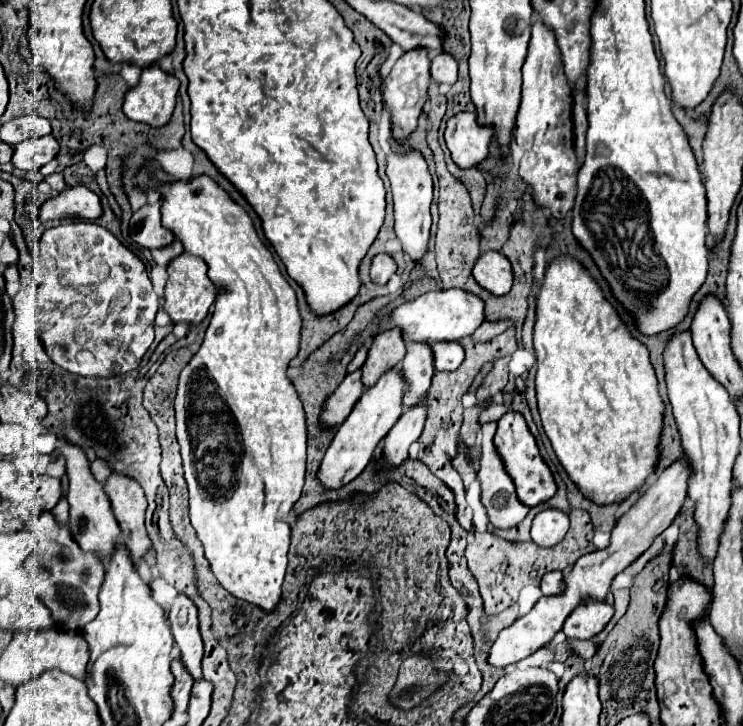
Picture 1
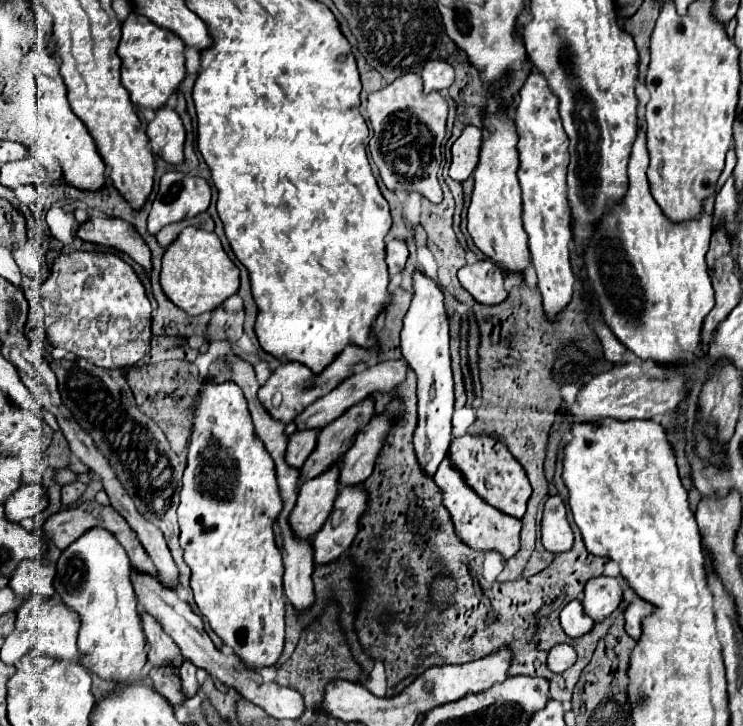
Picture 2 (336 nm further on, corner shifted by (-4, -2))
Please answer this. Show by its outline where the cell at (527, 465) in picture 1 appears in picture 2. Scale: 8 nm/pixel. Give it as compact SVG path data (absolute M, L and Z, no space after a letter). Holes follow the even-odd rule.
M462 435L450 443L448 453L452 459L452 469L460 471L466 479L466 485L476 491L476 495L482 497L488 505L516 519L526 513L530 483L522 465L512 457L512 453L508 453L508 447L504 443L486 435Z

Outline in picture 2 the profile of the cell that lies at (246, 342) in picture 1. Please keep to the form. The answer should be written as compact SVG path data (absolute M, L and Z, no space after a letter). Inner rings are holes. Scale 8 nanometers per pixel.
M232 383L208 385L196 399L194 425L190 435L190 453L184 469L178 523L184 561L192 569L190 587L200 613L208 619L212 631L230 647L246 669L262 669L278 663L284 649L284 597L282 597L282 555L274 543L272 523L282 501L276 487L272 457L254 435L250 411L242 391Z

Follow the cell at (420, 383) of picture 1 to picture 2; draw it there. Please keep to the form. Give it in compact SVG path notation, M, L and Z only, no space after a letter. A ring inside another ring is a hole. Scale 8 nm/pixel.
M388 415L374 417L358 435L354 445L344 453L342 467L340 467L340 483L346 485L360 485L374 467L376 455L382 447L382 441L392 429L392 421L388 421Z

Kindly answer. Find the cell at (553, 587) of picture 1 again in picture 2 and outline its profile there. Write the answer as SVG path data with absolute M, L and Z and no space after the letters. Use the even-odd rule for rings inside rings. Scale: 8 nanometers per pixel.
M578 599L570 601L570 603L562 609L562 613L560 613L560 623L562 623L564 633L566 633L568 637L572 637L572 639L578 639L578 637L590 633L592 627L594 627L594 621L584 613L582 603L580 603Z

